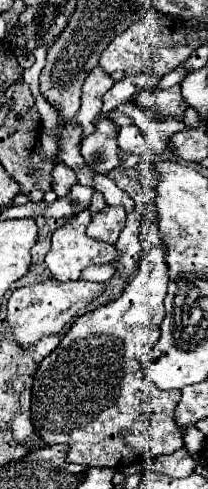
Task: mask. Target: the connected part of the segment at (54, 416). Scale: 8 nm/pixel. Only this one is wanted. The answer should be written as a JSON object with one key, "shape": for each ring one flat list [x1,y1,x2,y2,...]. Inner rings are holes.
{"shape":[[163,242,151,246,147,256,141,260,137,274,127,282,123,294,105,306,75,318,59,346,43,358,35,372,31,390,31,422,45,444,65,444,69,448,67,462,85,464,89,468,121,468,135,464,139,458,157,458,183,448,181,432,173,422,173,410,181,392,153,386,141,370,141,356,153,350,159,342,159,324,165,316,163,298,169,282,165,258,167,246]]}

